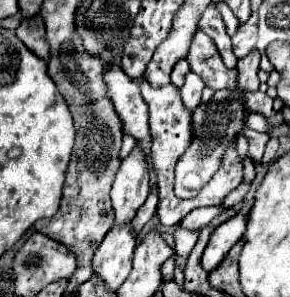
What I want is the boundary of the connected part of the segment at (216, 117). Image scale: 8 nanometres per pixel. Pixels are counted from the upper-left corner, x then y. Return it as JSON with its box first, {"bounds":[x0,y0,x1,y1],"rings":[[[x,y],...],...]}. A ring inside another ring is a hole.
{"bounds":[174,50,260,198],"rings":[[[252,50],[248,56],[238,60],[238,88],[228,90],[226,94],[214,94],[208,104],[200,104],[192,112],[192,142],[188,150],[182,154],[182,158],[176,164],[176,184],[174,184],[174,194],[178,198],[192,198],[196,196],[208,180],[214,176],[214,172],[222,164],[222,154],[230,144],[236,144],[238,134],[246,126],[246,116],[248,108],[244,104],[244,96],[250,92],[256,92],[260,82],[258,82],[258,64],[260,64],[260,52]]]}

